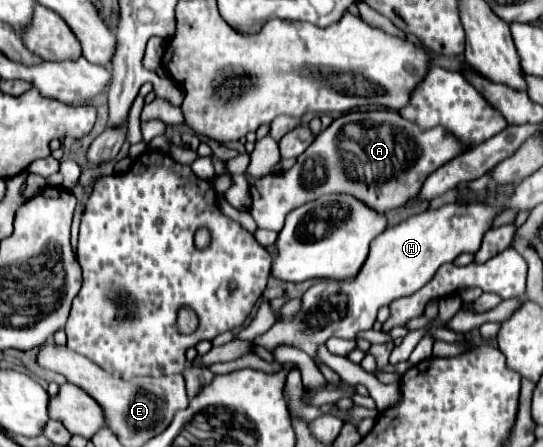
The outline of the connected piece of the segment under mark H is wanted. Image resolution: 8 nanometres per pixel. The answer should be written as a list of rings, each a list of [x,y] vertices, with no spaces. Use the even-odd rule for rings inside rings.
[[[449,203],[433,211],[423,211],[411,215],[409,219],[401,221],[385,229],[373,243],[369,257],[357,277],[345,281],[325,281],[313,285],[303,295],[303,309],[297,323],[297,315],[293,321],[275,323],[267,333],[257,337],[253,343],[263,345],[265,349],[273,349],[281,343],[295,345],[311,355],[317,367],[328,383],[333,384],[337,390],[341,388],[340,377],[329,367],[317,359],[317,345],[325,343],[329,337],[343,337],[355,339],[359,331],[371,329],[377,317],[377,309],[389,305],[397,297],[405,297],[421,289],[441,267],[443,263],[451,263],[461,253],[475,253],[481,245],[483,235],[491,229],[493,219],[499,211],[493,207],[485,207],[485,203]],[[317,319],[323,321],[323,327],[317,327]]]

